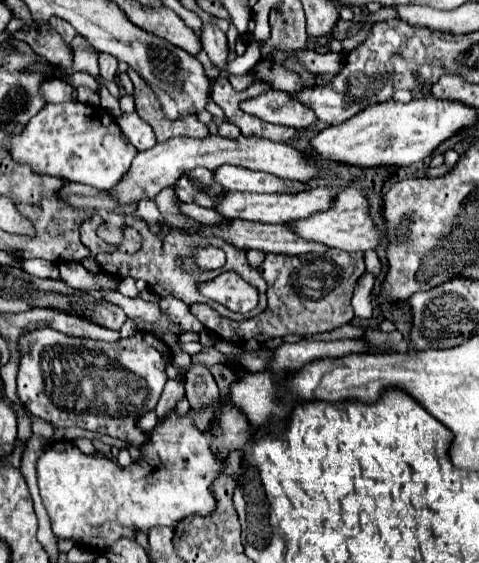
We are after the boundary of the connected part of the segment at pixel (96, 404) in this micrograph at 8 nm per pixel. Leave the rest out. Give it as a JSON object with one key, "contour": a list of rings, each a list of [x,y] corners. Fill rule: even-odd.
{"contour":[[[40,328],[22,336],[22,362],[18,368],[18,398],[32,412],[32,416],[50,422],[56,428],[80,426],[90,432],[106,434],[112,438],[128,440],[132,446],[146,442],[146,434],[134,426],[142,412],[154,410],[168,380],[166,364],[170,362],[170,350],[150,332],[136,332],[120,342],[102,342],[90,338],[76,338],[56,332],[52,328]]]}

